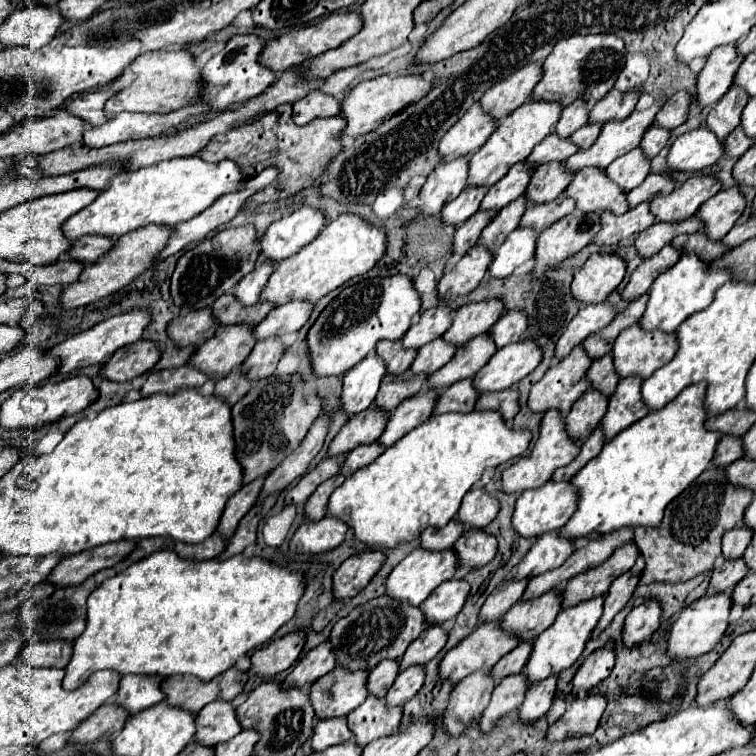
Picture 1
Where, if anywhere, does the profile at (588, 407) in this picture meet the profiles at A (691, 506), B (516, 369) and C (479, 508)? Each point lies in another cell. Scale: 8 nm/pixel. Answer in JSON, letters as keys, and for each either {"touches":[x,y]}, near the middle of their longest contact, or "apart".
{"A":"apart","B":"apart","C":"apart"}

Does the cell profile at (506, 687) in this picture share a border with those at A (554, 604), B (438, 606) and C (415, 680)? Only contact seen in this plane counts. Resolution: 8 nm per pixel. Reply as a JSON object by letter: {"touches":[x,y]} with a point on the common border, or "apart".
{"A":"apart","B":"apart","C":"apart"}

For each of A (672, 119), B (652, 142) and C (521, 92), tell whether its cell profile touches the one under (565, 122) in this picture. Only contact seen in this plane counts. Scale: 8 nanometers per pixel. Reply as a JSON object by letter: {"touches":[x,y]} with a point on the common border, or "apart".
{"A":"apart","B":"apart","C":"apart"}

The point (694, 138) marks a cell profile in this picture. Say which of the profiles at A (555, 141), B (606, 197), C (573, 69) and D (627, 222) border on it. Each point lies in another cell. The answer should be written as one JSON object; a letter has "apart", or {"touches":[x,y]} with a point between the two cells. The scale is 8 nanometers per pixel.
{"A":"apart","B":"apart","C":"apart","D":"apart"}

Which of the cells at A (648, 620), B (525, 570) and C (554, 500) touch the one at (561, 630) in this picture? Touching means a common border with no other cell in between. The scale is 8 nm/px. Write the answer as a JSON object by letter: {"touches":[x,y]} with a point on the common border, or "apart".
{"A":"apart","B":"apart","C":"apart"}

